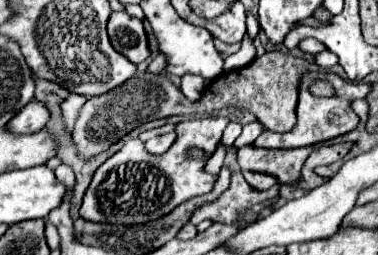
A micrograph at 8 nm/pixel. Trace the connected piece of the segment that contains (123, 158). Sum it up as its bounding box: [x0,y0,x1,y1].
[81,117,227,225]

